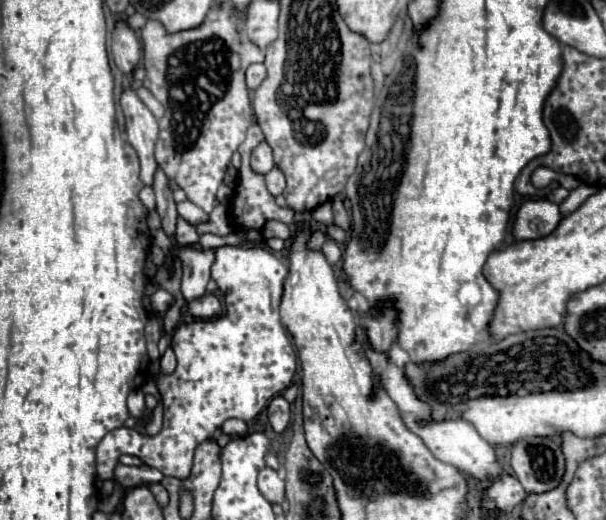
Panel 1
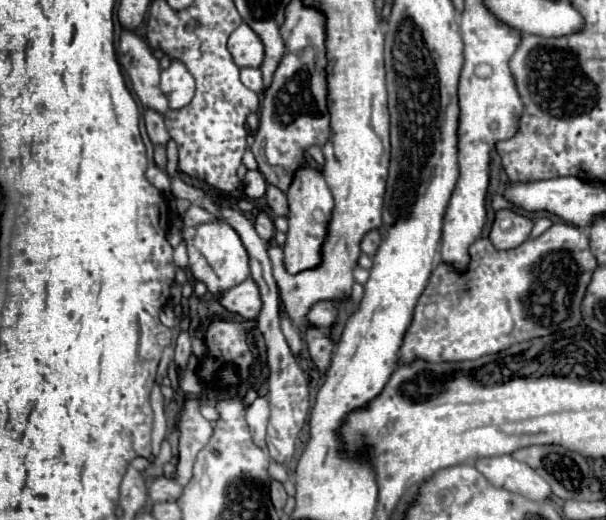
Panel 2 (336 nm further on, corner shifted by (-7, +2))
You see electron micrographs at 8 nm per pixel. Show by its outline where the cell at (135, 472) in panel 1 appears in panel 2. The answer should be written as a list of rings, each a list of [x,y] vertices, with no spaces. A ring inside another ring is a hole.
[[[157,477],[149,483],[149,499],[153,503],[163,503],[163,501],[177,501],[183,493],[183,487],[175,479],[167,477]]]

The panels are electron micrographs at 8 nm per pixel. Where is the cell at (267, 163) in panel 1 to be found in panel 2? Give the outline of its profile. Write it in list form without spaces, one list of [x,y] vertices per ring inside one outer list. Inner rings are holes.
[[[247,171],[245,179],[243,179],[243,185],[245,185],[245,195],[249,199],[259,199],[259,197],[265,195],[267,183],[265,183],[265,179],[259,171]]]

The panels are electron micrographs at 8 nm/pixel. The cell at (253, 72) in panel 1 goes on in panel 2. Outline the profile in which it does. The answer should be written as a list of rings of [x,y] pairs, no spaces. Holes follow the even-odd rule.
[[[245,67],[245,69],[241,69],[239,77],[241,77],[241,83],[243,83],[245,87],[249,87],[251,91],[255,91],[255,93],[263,91],[263,79],[261,79],[261,73],[259,73],[259,69]]]

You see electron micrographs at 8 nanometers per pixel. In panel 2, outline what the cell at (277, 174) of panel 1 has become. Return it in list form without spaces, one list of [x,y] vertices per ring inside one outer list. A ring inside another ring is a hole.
[[[273,185],[267,187],[265,199],[267,199],[267,205],[269,205],[269,209],[273,211],[273,215],[277,215],[277,217],[279,217],[279,215],[285,217],[285,215],[289,213],[289,207],[287,207],[287,195],[285,195],[283,191],[275,189]]]

